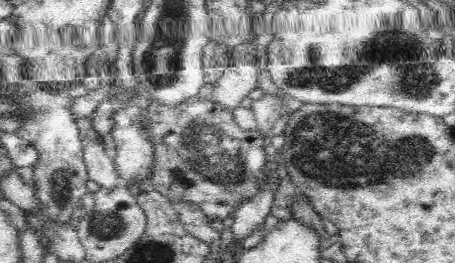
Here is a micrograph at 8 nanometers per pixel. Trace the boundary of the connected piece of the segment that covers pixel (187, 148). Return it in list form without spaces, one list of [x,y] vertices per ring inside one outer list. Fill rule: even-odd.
[[[196,96],[182,102],[176,108],[159,108],[149,102],[148,117],[150,118],[150,141],[154,146],[155,166],[150,172],[150,185],[160,191],[173,204],[196,204],[210,220],[225,220],[232,217],[242,204],[252,200],[258,192],[262,192],[274,177],[272,165],[267,164],[266,142],[262,132],[242,130],[233,119],[230,110]]]

